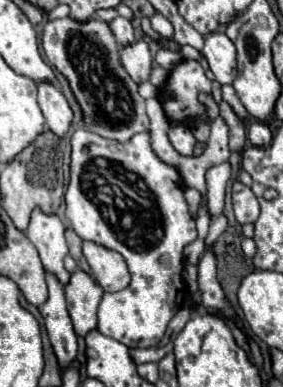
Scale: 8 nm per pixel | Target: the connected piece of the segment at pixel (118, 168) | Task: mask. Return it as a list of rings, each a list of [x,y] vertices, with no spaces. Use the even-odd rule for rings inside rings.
[[[85,128],[75,130],[71,136],[71,182],[65,192],[65,216],[79,238],[115,250],[127,262],[131,284],[121,292],[103,294],[97,330],[129,348],[149,348],[159,344],[169,320],[185,302],[187,288],[183,280],[183,248],[197,238],[197,230],[183,190],[185,184],[177,166],[163,162],[155,154],[149,132],[135,134],[125,144],[101,138]]]

